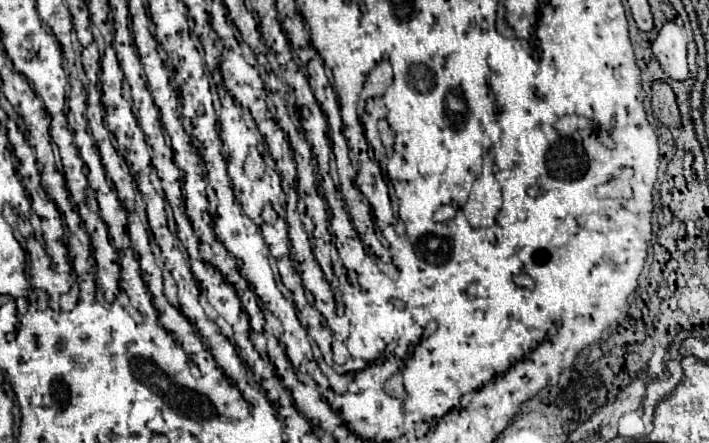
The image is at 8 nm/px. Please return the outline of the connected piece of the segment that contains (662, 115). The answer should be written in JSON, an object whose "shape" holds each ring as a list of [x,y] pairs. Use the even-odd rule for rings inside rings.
{"shape":[[[654,82],[652,84],[652,112],[654,118],[660,120],[664,126],[680,128],[680,112],[676,106],[676,96],[672,88],[666,82]]]}

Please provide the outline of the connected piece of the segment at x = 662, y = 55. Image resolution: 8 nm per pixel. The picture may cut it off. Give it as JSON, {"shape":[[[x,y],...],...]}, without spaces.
{"shape":[[[664,22],[656,40],[652,42],[652,52],[660,62],[662,70],[674,78],[684,80],[688,78],[688,64],[686,64],[686,38],[682,36],[680,28],[674,22]]]}

